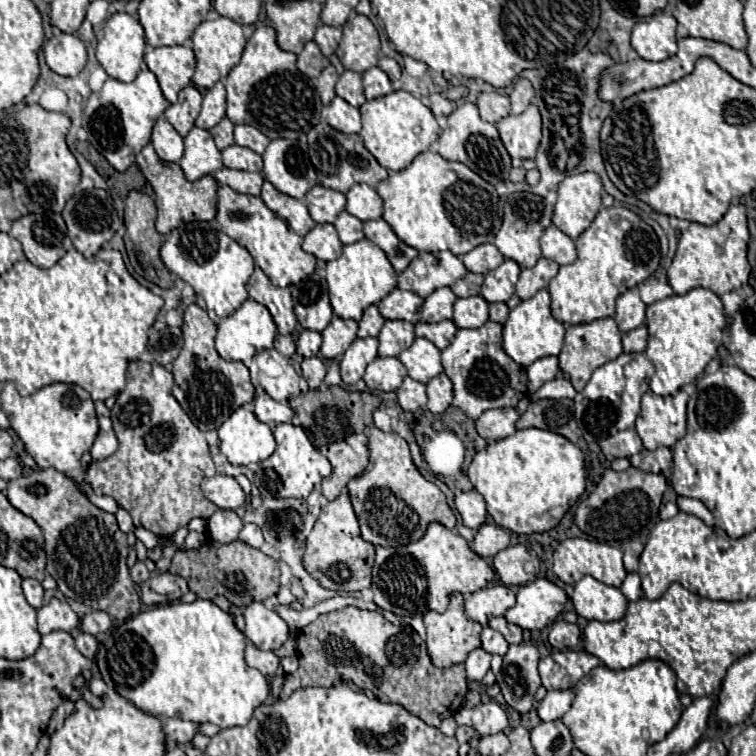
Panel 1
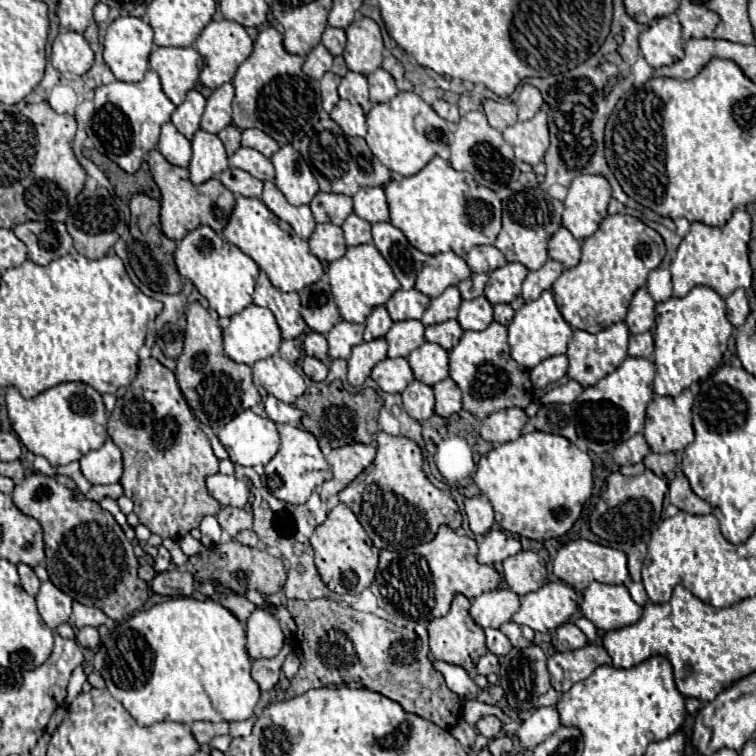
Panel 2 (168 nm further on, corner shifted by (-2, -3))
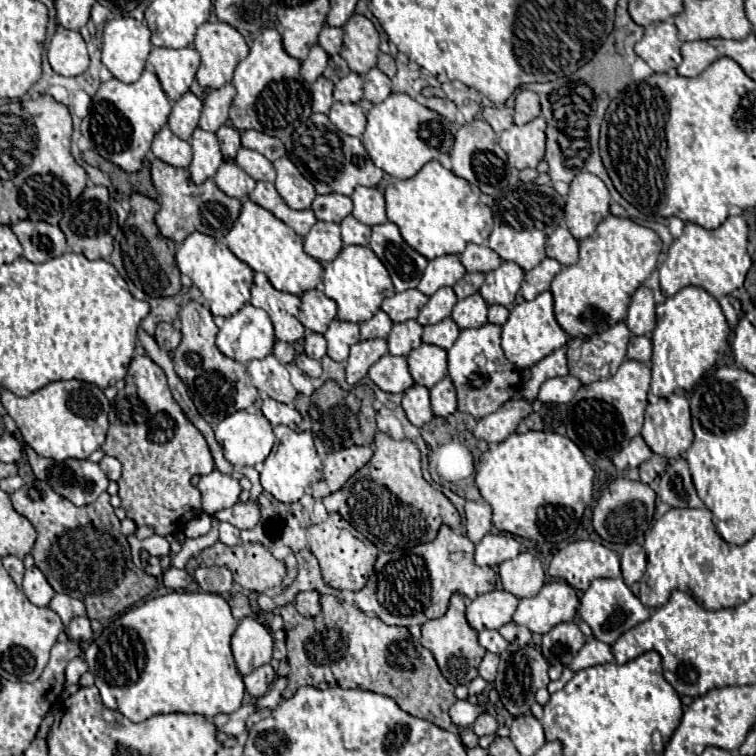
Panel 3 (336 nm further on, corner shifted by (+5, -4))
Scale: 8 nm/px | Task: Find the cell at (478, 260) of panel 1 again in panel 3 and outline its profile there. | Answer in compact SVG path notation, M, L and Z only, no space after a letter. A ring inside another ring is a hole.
M469 243L467 249L461 255L461 263L467 271L479 271L479 273L489 273L501 265L499 255L489 249L487 245L475 245Z

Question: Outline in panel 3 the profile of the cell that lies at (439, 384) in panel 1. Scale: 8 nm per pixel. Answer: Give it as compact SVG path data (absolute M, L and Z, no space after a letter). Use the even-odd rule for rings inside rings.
M449 377L441 379L435 387L431 387L431 407L437 417L447 417L457 411L455 387Z

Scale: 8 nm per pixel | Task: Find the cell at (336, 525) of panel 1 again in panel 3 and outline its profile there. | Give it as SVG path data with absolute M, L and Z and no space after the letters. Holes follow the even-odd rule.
M331 513L327 521L319 525L311 525L307 529L307 541L321 565L325 585L339 591L359 591L367 583L377 559L377 547L357 533L357 529L353 529L339 513Z

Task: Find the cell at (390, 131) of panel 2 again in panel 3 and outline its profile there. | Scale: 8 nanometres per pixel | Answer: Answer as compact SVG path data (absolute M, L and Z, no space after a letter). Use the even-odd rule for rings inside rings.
M391 93L383 103L373 105L367 111L367 129L361 137L361 143L379 169L391 177L409 179L427 161L447 153L453 145L453 137L447 129L447 121L439 113L427 109L405 93Z

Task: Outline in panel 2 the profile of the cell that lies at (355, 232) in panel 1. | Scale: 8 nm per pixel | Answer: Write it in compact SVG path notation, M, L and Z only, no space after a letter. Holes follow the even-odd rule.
M350 214L346 222L342 224L344 238L348 246L360 246L360 244L370 244L372 234L370 234L370 222L358 218L356 214Z

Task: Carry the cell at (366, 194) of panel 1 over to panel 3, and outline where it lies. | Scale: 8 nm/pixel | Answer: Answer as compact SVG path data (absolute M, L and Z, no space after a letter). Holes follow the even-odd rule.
M357 187L351 195L353 201L353 217L365 225L379 225L387 221L385 215L385 199L379 189Z

